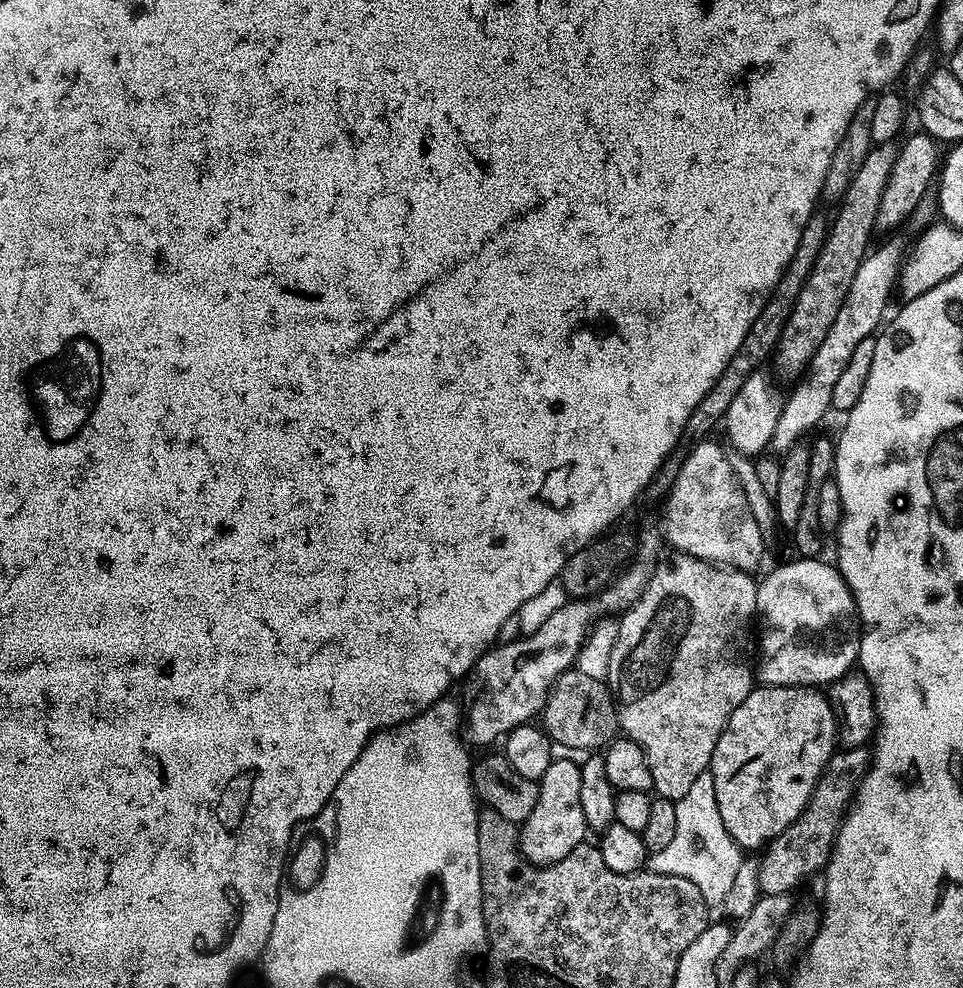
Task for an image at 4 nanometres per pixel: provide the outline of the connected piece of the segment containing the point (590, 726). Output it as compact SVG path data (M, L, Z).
M573 666L557 676L545 698L542 711L542 727L553 744L566 747L600 750L617 735L616 701L611 687L603 679L579 672Z

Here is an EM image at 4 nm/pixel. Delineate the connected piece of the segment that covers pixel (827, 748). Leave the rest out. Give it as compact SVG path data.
M794 686L753 687L752 693L730 714L730 722L714 746L710 771L714 778L714 794L718 798L718 814L730 830L730 838L744 850L760 850L786 826L790 826L808 805L810 794L838 748L838 717L832 701L819 687Z

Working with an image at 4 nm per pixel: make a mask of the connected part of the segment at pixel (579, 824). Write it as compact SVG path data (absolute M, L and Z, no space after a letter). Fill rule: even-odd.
M553 759L546 774L538 781L538 802L519 829L519 851L533 864L546 865L566 858L578 845L585 843L590 829L582 812L582 774L580 765L570 760Z

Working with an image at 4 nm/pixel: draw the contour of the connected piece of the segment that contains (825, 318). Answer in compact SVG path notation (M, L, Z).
M895 143L877 144L866 154L858 172L847 181L848 189L840 200L840 209L837 210L836 217L831 217L822 250L794 302L794 310L790 310L790 318L786 318L786 326L780 335L774 360L780 363L782 371L803 373L810 358L814 358L814 350L822 346L822 338L826 338L830 326L834 326L834 318L838 318L838 310L842 310L842 302L846 302L850 282L854 282L858 266L862 266L864 257L870 251L868 243L872 240L872 231L877 231L878 228L876 219L882 202L882 190L886 190L886 182L890 182L894 158L898 158L898 147Z

